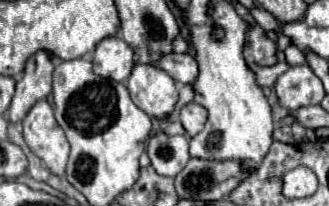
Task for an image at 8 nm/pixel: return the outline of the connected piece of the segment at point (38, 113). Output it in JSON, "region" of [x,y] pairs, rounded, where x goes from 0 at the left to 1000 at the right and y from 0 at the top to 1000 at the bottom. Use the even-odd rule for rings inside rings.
{"region":[[[119,485],[70,573],[70,670],[100,748],[173,854],[198,845],[210,767],[210,689],[191,621],[167,592],[161,524],[143,485]]]}

